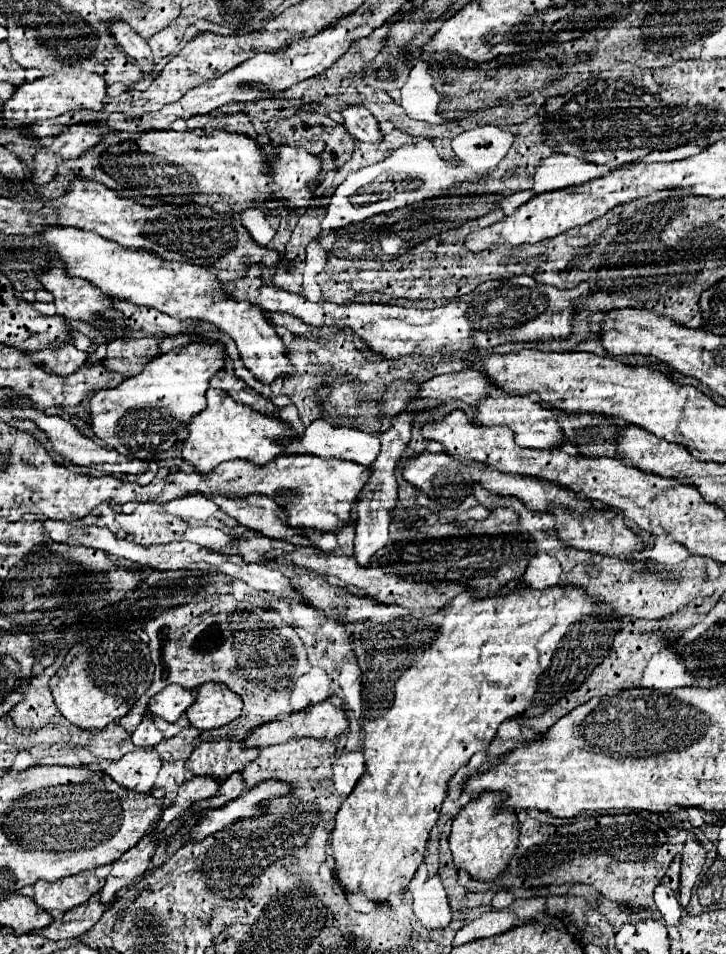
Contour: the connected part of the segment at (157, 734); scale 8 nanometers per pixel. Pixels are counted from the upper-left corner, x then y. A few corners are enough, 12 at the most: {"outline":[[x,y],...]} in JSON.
{"outline":[[144,720],[132,734],[134,746],[152,748],[162,732]]}

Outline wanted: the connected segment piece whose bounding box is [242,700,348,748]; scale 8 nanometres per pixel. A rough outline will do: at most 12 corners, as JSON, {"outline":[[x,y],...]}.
{"outline":[[328,700],[262,724],[242,742],[264,748],[298,738],[332,740],[348,726]]}

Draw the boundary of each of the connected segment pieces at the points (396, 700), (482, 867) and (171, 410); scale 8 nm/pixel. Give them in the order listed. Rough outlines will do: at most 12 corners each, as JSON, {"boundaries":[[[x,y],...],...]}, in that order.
{"boundaries":[[[298,568],[352,630],[366,770],[332,854],[404,894],[448,780],[606,658],[582,588],[424,618]],[[486,792],[454,818],[458,870],[494,880],[516,852],[508,796]],[[214,340],[172,348],[92,394],[106,446],[152,460],[188,436],[224,368]]]}

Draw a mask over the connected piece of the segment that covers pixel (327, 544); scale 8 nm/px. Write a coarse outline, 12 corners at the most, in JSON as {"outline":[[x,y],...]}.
{"outline":[[314,530],[304,532],[312,544],[322,552],[334,552],[338,548],[336,534]]}

